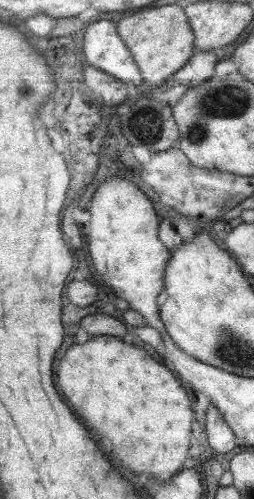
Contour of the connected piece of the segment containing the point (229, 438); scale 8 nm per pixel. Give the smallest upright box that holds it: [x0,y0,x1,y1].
[204,403,236,453]

